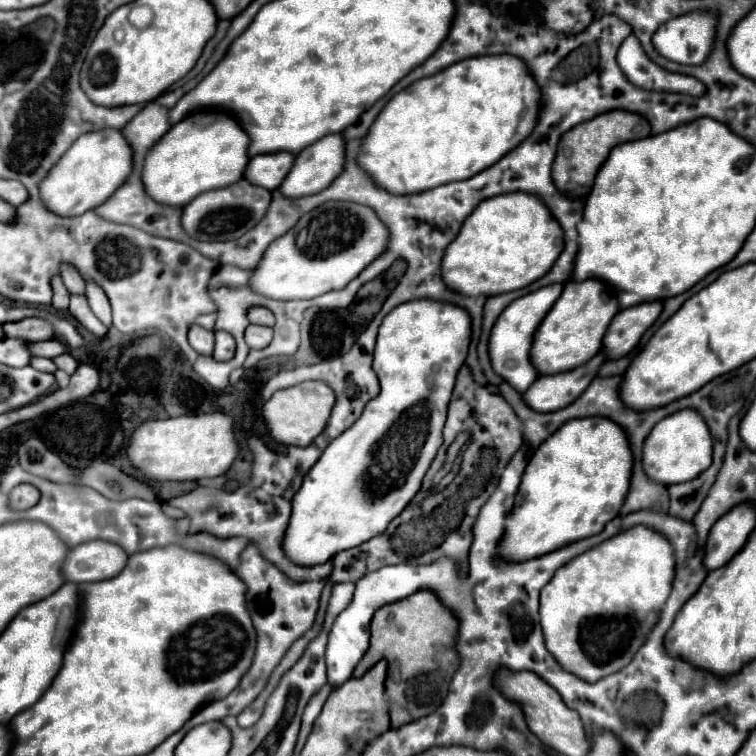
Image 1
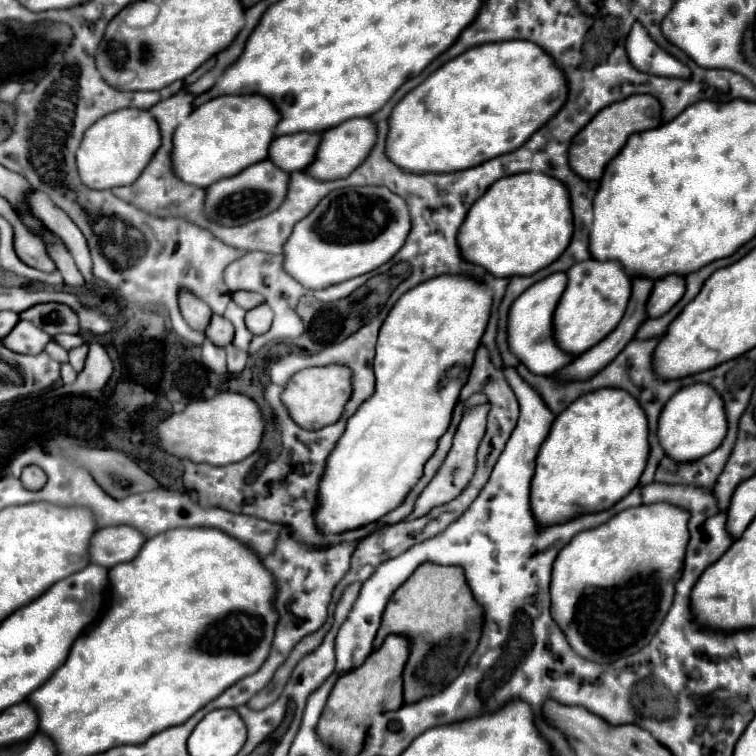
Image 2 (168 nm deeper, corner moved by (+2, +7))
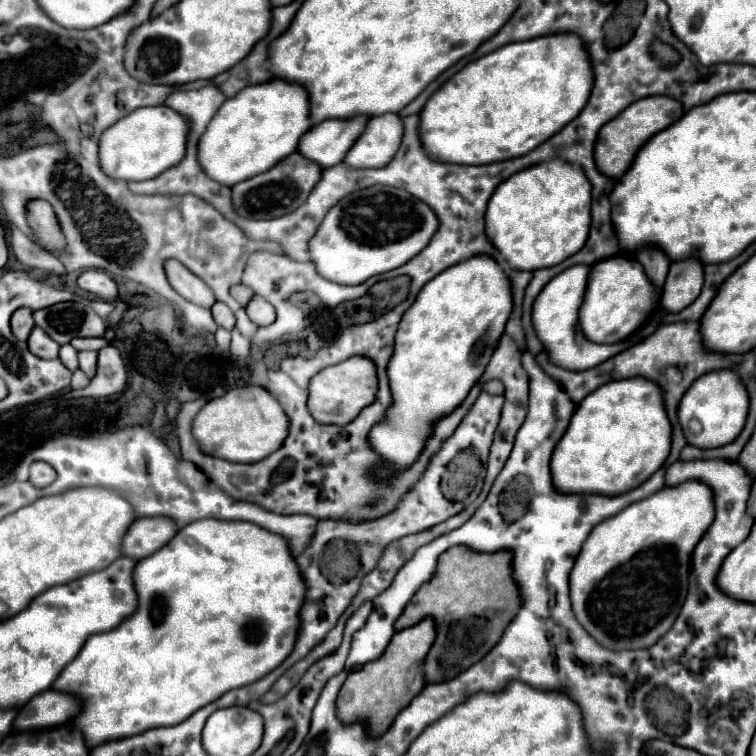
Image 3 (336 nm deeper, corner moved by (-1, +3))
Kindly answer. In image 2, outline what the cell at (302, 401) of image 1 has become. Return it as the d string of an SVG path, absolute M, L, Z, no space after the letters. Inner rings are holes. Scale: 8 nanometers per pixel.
M323 366L323 368L307 368L297 372L285 386L281 394L281 402L287 408L289 416L303 430L321 430L339 420L345 402L351 396L351 372L345 366Z

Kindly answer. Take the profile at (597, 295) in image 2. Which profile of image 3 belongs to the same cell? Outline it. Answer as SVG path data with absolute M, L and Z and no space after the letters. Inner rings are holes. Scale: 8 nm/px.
M622 254L612 256L592 266L586 298L580 310L582 330L588 340L600 344L614 344L618 340L626 340L648 320L652 310L658 308L658 300L658 288L648 280L642 264L636 258Z

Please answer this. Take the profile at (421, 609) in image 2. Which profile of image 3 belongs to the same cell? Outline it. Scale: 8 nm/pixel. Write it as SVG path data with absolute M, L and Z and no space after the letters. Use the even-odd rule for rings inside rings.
M454 546L440 556L436 576L410 600L404 614L396 622L396 630L414 626L426 616L436 620L438 636L426 656L424 674L426 682L442 682L482 660L498 644L506 626L520 608L522 596L512 578L512 552L476 552L468 546Z

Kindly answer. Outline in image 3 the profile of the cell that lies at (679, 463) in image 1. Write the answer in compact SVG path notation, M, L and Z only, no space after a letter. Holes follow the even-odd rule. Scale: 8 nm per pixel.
M722 368L700 376L692 384L692 388L684 394L684 400L680 402L678 418L690 444L700 448L718 448L730 444L742 432L748 410L750 398L742 378L732 368Z

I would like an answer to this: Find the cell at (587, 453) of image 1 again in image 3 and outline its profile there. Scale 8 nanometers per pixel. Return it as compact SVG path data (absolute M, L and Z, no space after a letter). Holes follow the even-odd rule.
M628 378L628 380L614 380L608 384L602 384L592 396L586 396L558 442L554 454L552 454L552 478L554 486L560 492L572 492L572 494L606 494L606 496L618 496L628 492L630 488L640 486L644 480L648 480L668 458L672 446L672 424L668 420L666 408L664 408L664 390L648 380L648 378Z

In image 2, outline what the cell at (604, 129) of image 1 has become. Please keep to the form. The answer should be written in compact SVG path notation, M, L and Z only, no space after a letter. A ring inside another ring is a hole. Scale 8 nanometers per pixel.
M641 94L641 96L629 96L625 100L613 102L611 106L603 108L571 142L569 148L569 166L571 170L581 176L583 180L599 180L603 176L603 168L607 162L621 150L621 146L627 142L627 138L635 132L645 132L651 128L657 128L661 124L661 106L653 96Z

